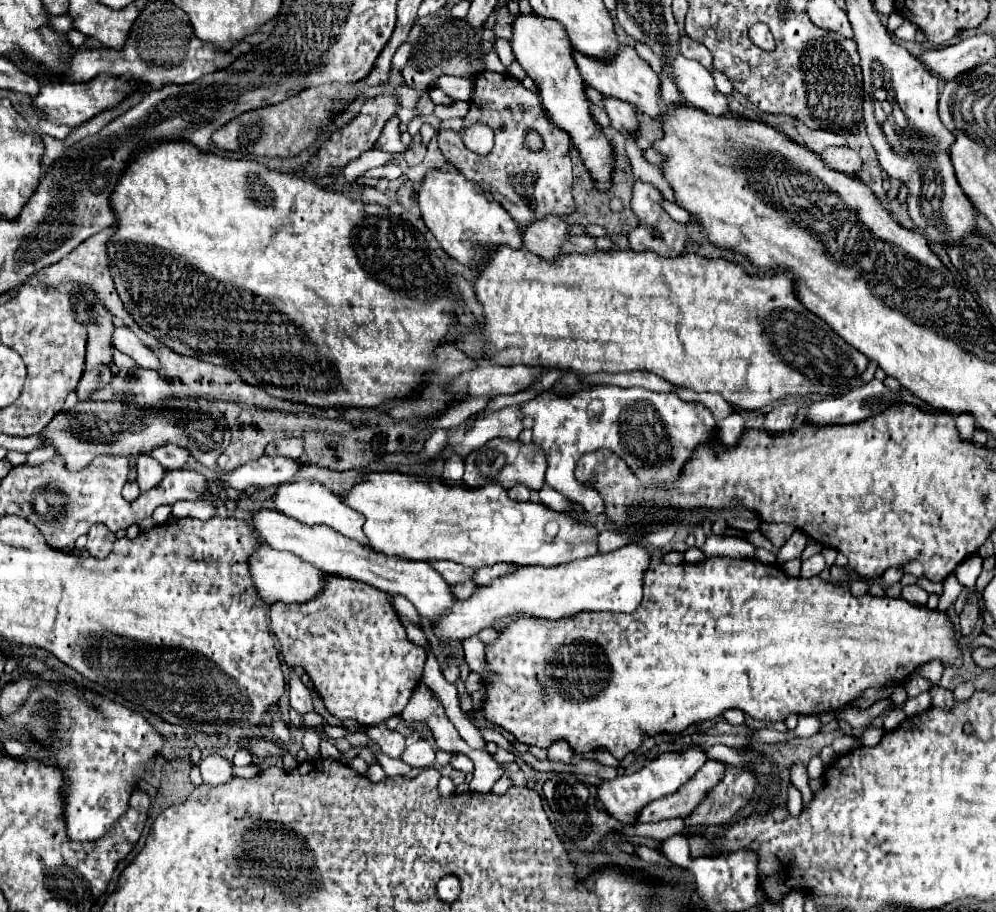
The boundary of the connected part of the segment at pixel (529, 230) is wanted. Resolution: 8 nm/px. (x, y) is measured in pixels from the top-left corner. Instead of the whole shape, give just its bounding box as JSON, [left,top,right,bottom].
[522,215,570,263]

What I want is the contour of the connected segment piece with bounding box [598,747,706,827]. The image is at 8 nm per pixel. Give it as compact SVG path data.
M690 747L684 753L664 753L658 759L650 761L642 771L634 775L622 775L614 781L604 781L598 787L598 799L608 809L612 817L622 821L624 825L636 825L640 811L654 799L676 793L680 785L684 785L694 773L706 763L706 753L700 747Z

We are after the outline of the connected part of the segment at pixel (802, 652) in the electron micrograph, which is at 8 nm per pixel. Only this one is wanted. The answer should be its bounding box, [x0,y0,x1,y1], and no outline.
[482,557,962,759]

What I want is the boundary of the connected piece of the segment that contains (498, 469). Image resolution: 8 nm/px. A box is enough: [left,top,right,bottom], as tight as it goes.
[464,437,548,491]

